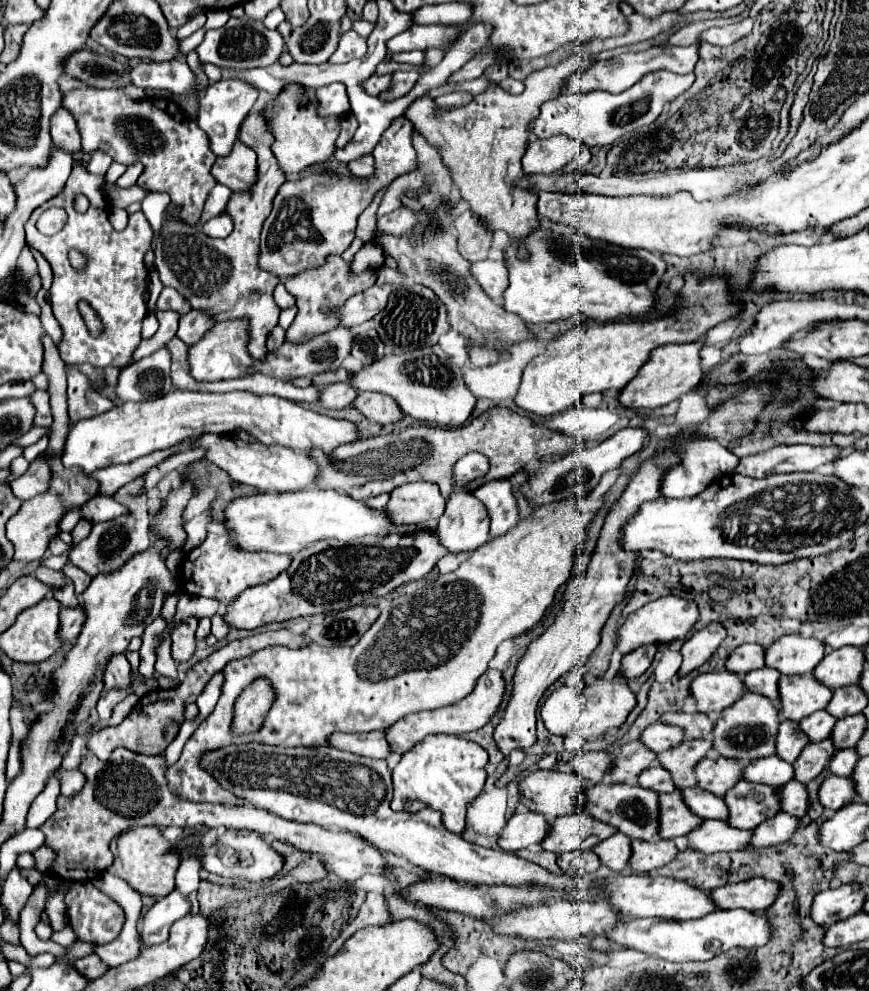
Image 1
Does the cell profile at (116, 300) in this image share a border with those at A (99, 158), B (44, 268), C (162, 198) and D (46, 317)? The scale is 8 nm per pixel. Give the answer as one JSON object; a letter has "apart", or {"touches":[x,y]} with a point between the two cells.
{"A":{"touches":[93,172]},"B":{"touches":[49,265]},"C":{"touches":[149,222]},"D":{"touches":[57,321]}}

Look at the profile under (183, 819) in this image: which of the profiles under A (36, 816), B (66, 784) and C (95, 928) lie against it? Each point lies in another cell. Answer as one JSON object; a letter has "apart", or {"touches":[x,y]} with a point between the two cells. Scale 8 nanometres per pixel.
{"A":{"touches":[52,813]},"B":{"touches":[81,788]},"C":{"touches":[80,881]}}

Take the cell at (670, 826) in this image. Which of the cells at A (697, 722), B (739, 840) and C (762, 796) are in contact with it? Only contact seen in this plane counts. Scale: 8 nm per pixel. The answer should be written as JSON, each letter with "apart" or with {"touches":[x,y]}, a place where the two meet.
{"A":"apart","B":{"touches":[694,827]},"C":"apart"}

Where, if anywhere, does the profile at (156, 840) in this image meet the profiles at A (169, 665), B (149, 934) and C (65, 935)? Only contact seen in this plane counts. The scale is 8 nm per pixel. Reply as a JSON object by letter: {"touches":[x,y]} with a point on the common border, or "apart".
{"A":"apart","B":{"touches":[166,895]},"C":"apart"}

